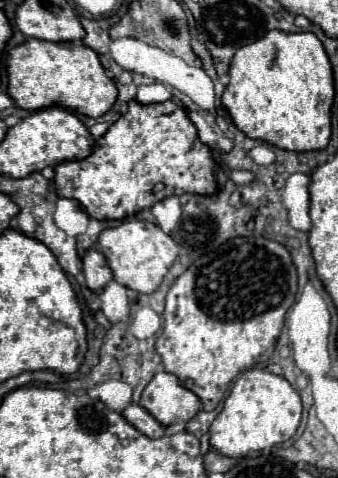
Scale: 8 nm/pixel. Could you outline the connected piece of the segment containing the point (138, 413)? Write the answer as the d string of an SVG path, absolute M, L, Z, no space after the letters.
M129 404L121 414L131 426L149 438L161 438L165 434L165 428L139 404Z

